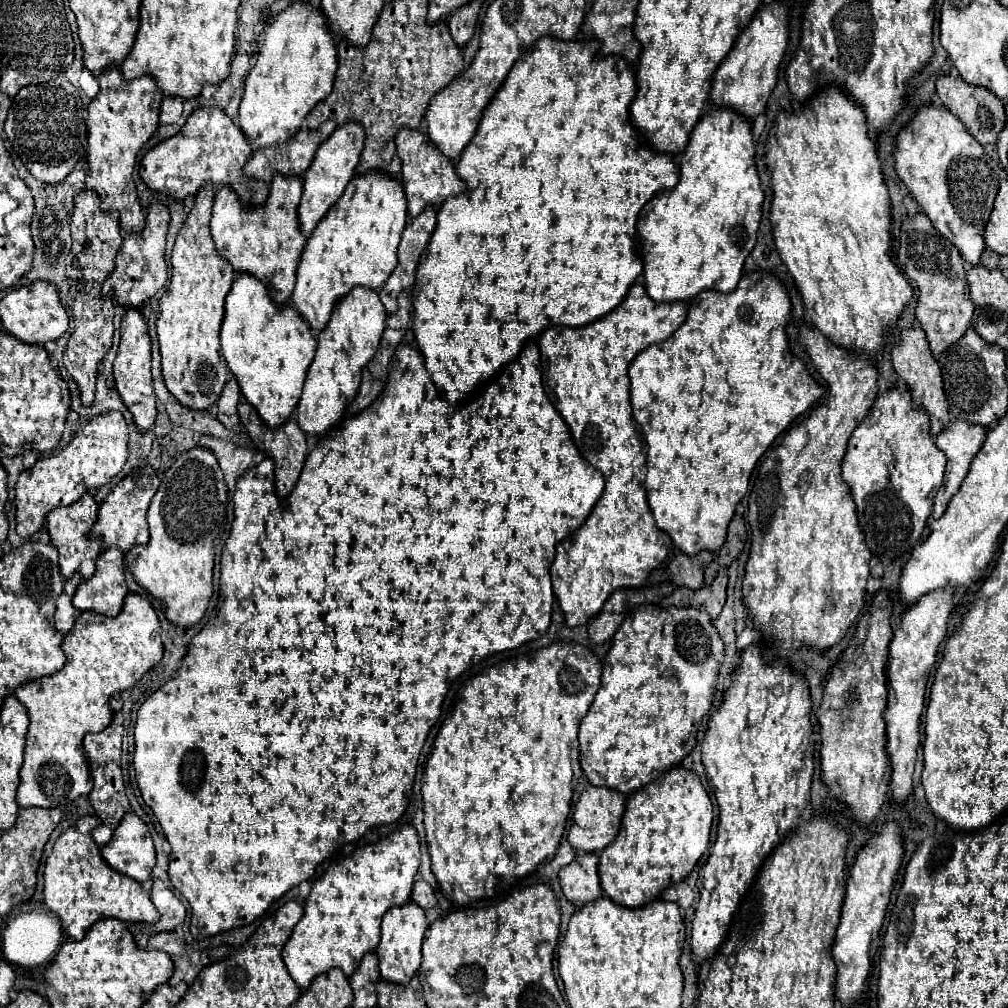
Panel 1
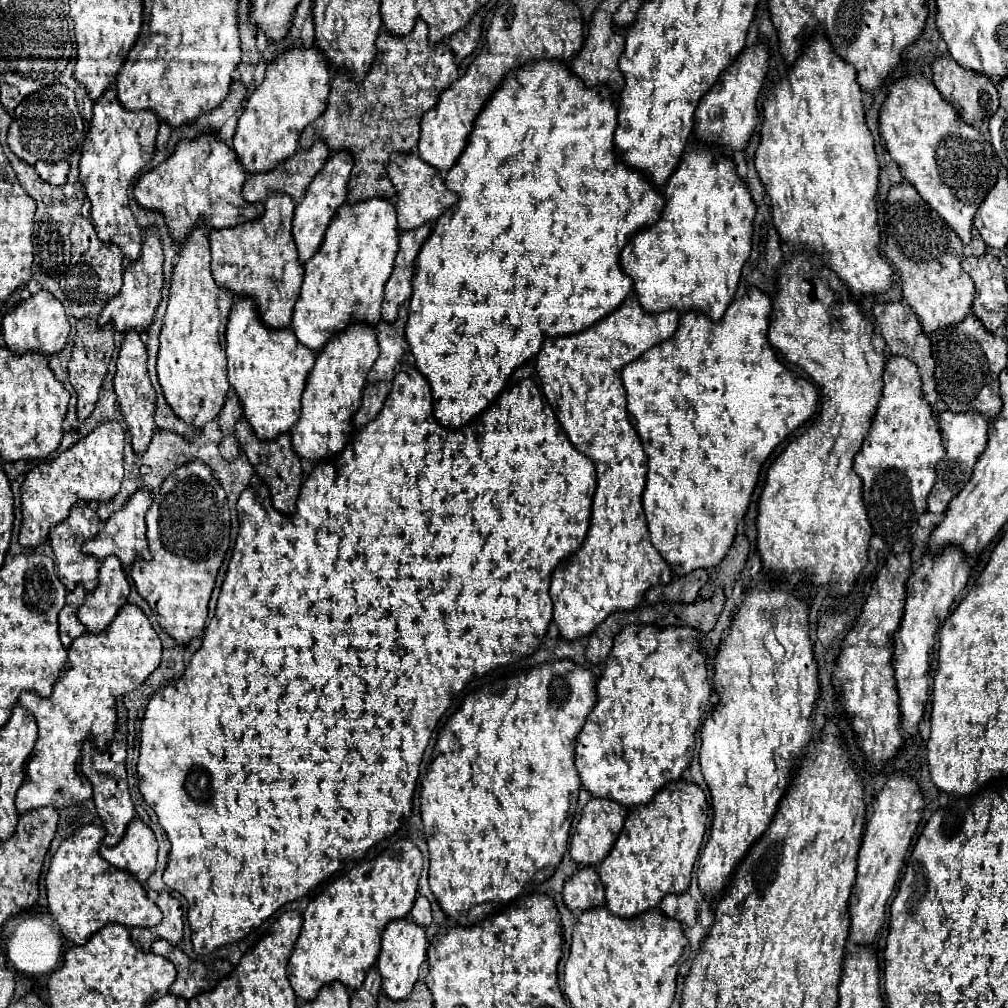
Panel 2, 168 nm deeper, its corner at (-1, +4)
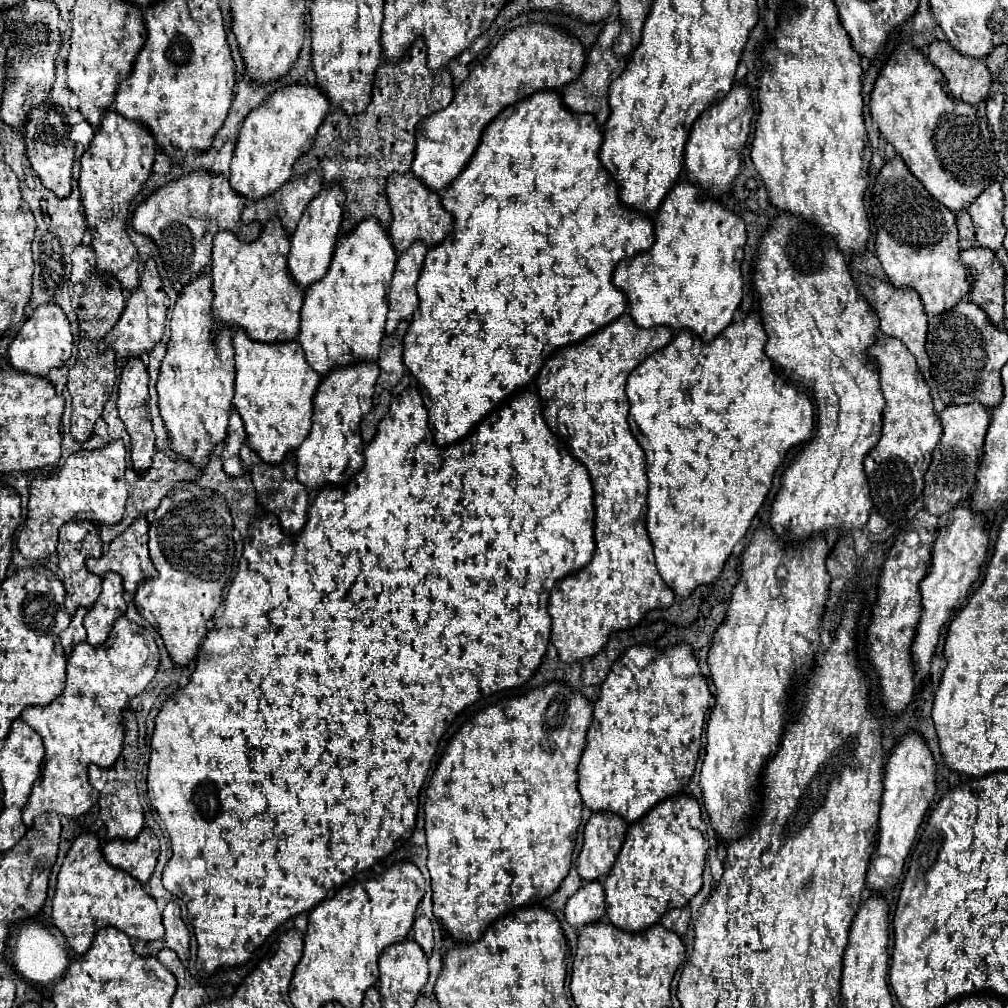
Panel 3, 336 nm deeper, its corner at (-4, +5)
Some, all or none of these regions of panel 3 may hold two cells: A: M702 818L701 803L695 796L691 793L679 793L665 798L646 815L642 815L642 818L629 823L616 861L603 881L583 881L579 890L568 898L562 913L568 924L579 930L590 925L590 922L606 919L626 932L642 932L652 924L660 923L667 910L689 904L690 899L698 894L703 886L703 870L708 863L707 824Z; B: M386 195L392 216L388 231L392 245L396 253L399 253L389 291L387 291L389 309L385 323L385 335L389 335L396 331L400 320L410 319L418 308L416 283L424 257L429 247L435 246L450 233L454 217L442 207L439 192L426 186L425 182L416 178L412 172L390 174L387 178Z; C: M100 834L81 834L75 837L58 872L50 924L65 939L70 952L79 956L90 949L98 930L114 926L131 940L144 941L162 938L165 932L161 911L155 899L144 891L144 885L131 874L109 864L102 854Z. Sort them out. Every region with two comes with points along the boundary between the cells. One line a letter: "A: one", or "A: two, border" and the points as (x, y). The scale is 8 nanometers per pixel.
A: two, border (602, 882), (604, 900), (606, 918)
B: two, border (428, 247), (420, 239), (416, 239), (399, 253)
C: one

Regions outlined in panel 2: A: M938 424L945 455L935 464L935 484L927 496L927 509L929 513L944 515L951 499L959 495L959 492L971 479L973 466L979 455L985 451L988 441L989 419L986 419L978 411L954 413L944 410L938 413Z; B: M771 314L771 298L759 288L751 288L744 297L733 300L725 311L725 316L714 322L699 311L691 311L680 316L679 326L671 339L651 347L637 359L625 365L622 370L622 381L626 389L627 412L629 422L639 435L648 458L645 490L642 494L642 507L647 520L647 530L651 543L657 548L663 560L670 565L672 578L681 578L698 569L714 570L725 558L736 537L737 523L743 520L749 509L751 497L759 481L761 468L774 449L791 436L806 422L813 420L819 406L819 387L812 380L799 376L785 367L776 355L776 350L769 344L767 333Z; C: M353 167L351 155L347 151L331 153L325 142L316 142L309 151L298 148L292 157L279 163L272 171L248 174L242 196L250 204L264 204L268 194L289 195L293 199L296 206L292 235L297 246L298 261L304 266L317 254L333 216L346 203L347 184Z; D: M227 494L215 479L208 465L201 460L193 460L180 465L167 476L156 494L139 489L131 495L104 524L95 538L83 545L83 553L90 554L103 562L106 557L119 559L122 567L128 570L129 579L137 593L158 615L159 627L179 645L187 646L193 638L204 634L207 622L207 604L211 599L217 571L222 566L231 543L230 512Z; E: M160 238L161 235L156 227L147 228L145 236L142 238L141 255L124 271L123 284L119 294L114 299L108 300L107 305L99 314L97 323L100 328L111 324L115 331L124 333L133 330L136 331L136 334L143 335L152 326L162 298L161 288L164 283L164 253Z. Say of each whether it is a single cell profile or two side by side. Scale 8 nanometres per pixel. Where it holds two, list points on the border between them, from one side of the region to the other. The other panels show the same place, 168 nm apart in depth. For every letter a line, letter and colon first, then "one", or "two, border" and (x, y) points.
A: one
B: one
C: two, border (331, 153), (306, 187), (302, 198), (296, 206)
D: two, border (154, 494), (145, 514), (145, 537), (149, 558), (137, 558), (129, 566), (128, 570)
E: one

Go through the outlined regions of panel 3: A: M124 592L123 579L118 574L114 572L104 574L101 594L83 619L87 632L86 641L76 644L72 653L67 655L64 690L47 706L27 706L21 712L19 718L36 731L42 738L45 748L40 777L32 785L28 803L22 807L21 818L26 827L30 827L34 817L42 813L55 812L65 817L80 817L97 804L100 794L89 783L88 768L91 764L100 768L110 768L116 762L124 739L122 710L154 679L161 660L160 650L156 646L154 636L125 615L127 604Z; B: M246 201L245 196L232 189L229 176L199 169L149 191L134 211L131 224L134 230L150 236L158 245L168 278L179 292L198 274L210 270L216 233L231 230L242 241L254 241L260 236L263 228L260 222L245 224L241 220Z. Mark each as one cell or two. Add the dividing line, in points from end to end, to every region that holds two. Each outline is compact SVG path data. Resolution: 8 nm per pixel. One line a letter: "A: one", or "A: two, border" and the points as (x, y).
A: two, border (124, 615), (112, 625), (106, 639), (100, 644), (93, 645), (86, 641)
B: one

